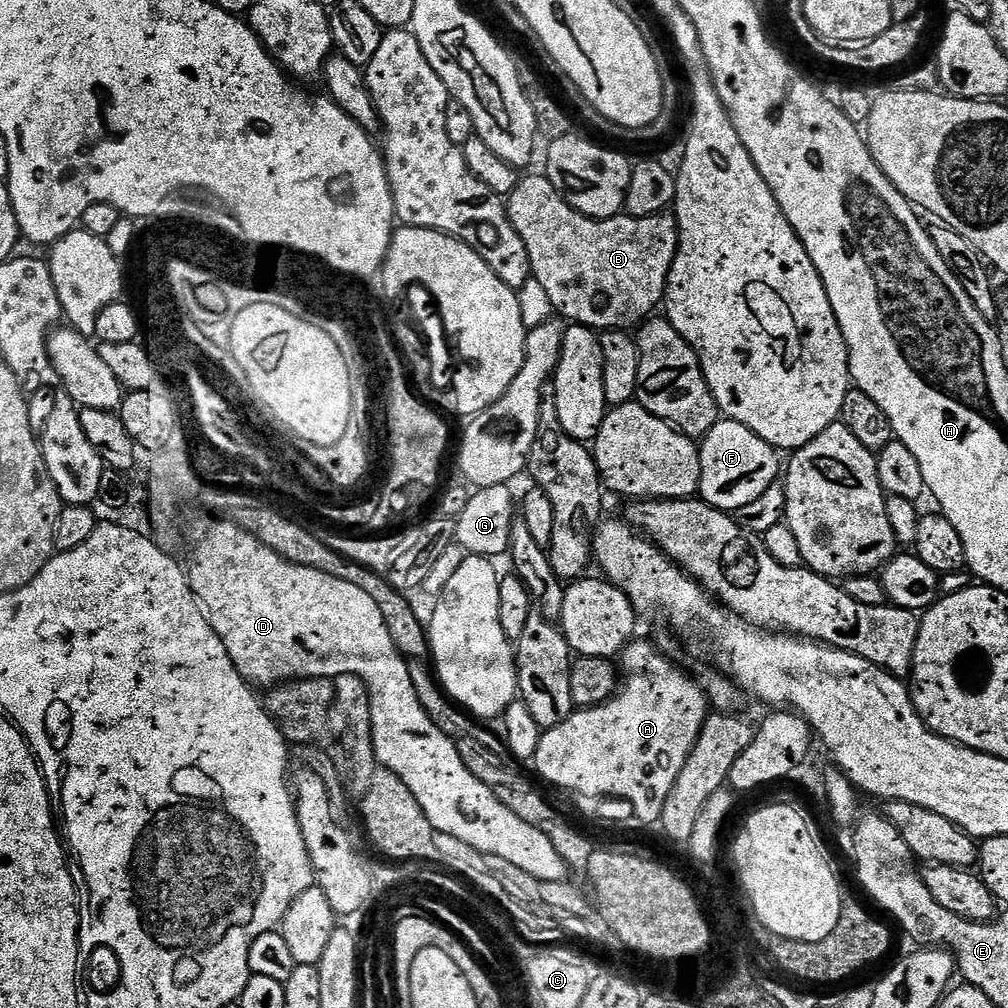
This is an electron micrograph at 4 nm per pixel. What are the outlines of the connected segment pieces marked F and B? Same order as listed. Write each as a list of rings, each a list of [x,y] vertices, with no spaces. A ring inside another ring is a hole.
[[[727,418],[716,421],[715,426],[699,441],[700,449],[700,491],[699,499],[704,500],[711,508],[718,508],[722,512],[735,514],[742,506],[754,502],[766,490],[766,486],[777,483],[782,472],[782,460],[778,457],[777,449],[771,448],[766,441],[758,438],[742,422],[734,422]]]
[[[540,174],[540,176],[525,175],[516,189],[507,196],[506,207],[514,230],[518,230],[518,234],[526,246],[531,279],[536,280],[542,286],[543,290],[546,290],[547,297],[550,298],[550,302],[552,303],[553,313],[557,317],[563,318],[565,321],[573,324],[581,324],[593,330],[632,330],[641,322],[649,319],[655,313],[652,312],[655,308],[657,311],[661,307],[664,299],[664,288],[668,285],[670,266],[674,262],[676,247],[680,241],[680,231],[676,225],[675,215],[671,211],[659,212],[656,216],[630,216],[621,214],[611,216],[608,220],[596,220],[592,216],[583,216],[581,212],[576,212],[571,208],[558,194],[558,190],[554,190],[554,186],[548,181],[547,175],[544,174]]]

